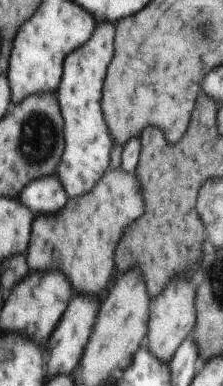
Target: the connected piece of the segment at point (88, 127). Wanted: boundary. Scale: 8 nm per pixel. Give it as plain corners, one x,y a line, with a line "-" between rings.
99,21
93,35
63,59
61,81
55,95
59,99
59,111
63,111
63,139
67,139
67,151
63,151
63,163
59,163
57,179
61,181
67,197
86,195
106,173
105,169
109,165
111,141
101,119
99,97
105,67
109,65
113,53
111,41
113,27
105,21

